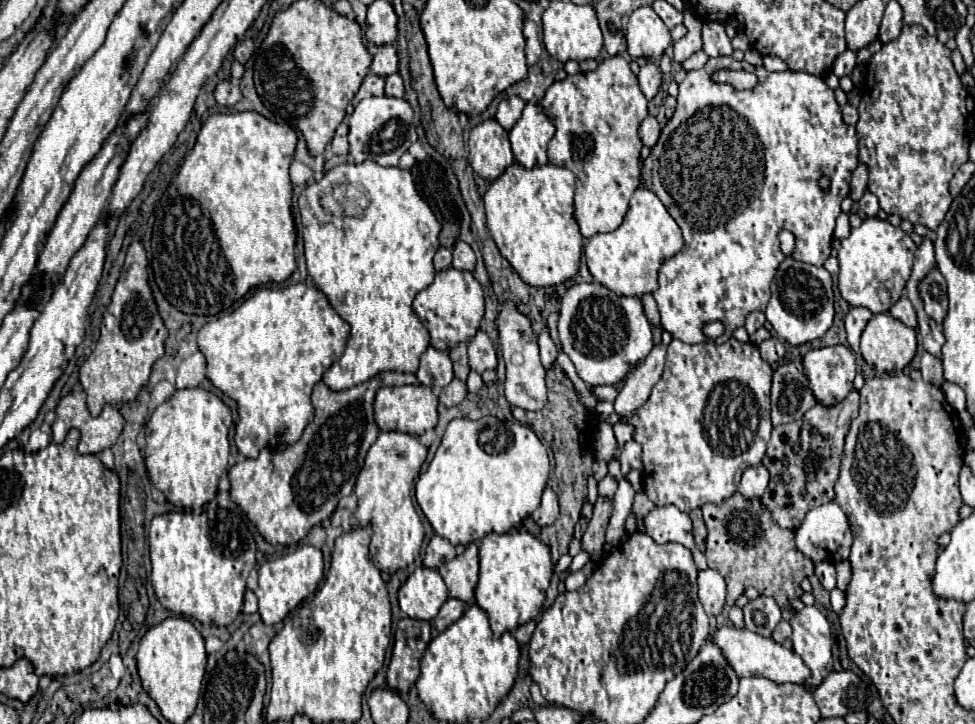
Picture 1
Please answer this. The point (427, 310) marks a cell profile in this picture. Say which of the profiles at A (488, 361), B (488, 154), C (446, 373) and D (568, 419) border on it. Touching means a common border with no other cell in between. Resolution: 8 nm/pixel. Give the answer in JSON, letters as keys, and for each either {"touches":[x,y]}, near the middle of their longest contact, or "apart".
{"A":{"touches":[473,335]},"B":"apart","C":{"touches":[438,348]},"D":"apart"}

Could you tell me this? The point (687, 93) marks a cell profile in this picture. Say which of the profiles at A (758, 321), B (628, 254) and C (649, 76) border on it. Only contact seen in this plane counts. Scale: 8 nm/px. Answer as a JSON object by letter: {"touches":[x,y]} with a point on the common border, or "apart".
{"A":{"touches":[751,312]},"B":{"touches":[675,222]},"C":"apart"}

